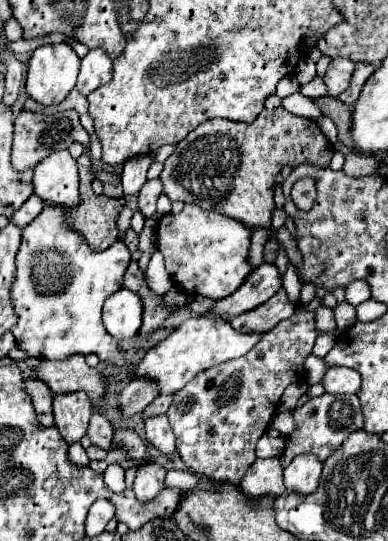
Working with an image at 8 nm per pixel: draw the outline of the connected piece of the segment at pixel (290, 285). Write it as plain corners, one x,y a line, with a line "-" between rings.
289,263
289,269
283,277
283,289
287,293
287,299
291,299
291,303
299,303
299,291
301,291
301,285
299,285
299,279
295,277
295,267

